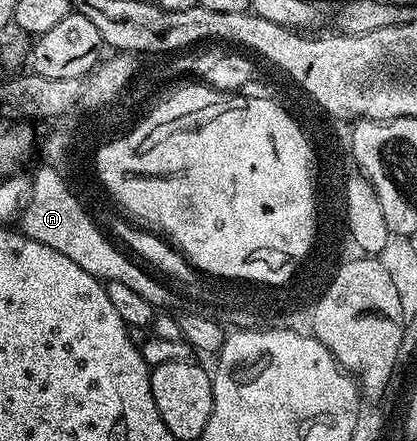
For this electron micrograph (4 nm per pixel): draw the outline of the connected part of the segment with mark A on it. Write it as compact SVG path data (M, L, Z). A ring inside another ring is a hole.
M42 165L39 171L33 172L30 181L30 197L20 212L21 234L27 235L32 241L40 241L40 245L48 245L56 249L56 253L64 253L99 281L128 285L132 293L144 297L144 301L154 309L166 309L173 301L174 295L166 287L161 287L142 267L137 267L133 258L126 259L127 252L119 249L108 238L106 231L96 222L89 210L81 207L79 202L71 199L69 185L65 177L54 167ZM134 263L136 264L134 264Z

